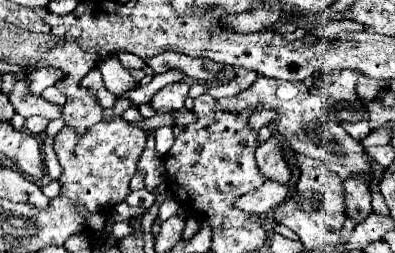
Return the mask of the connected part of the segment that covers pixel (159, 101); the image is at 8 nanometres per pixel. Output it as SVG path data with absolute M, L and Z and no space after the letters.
M173 82L169 86L165 86L163 90L159 90L153 100L149 102L149 106L157 112L157 114L165 114L171 110L177 110L185 104L189 92L189 84L187 82Z

